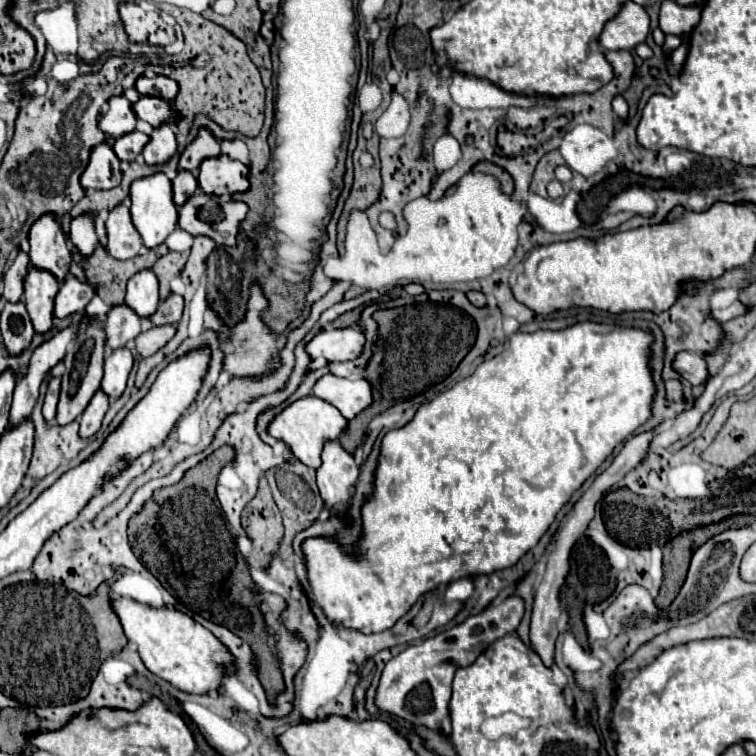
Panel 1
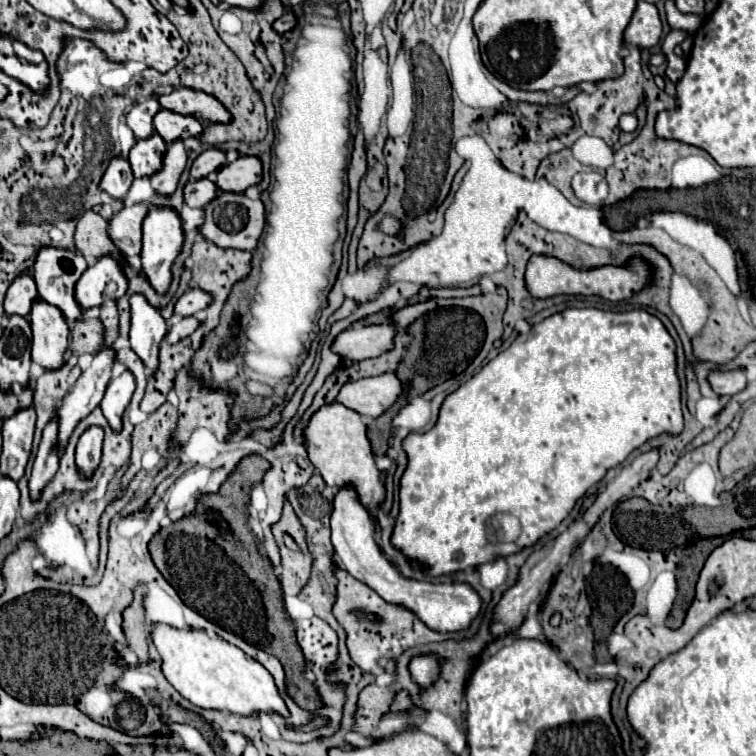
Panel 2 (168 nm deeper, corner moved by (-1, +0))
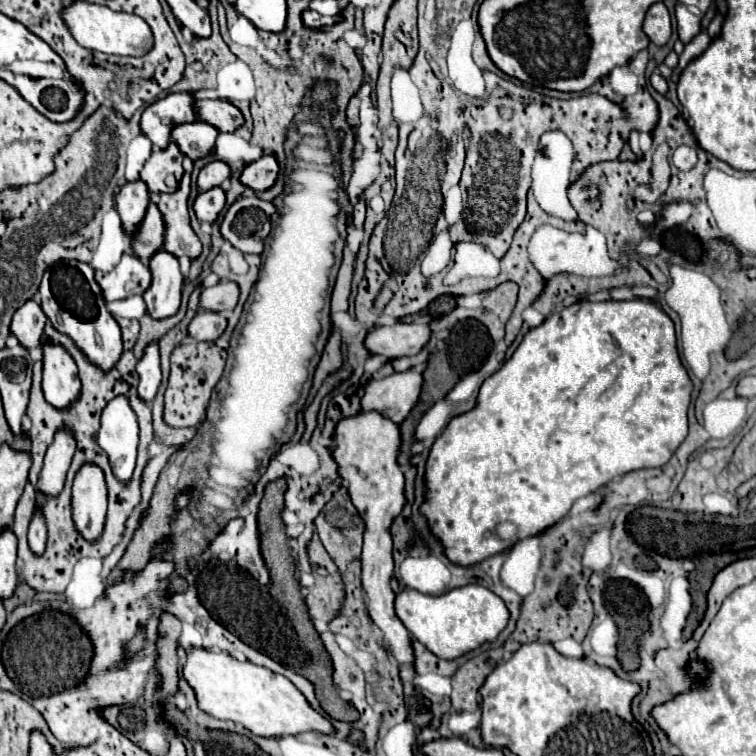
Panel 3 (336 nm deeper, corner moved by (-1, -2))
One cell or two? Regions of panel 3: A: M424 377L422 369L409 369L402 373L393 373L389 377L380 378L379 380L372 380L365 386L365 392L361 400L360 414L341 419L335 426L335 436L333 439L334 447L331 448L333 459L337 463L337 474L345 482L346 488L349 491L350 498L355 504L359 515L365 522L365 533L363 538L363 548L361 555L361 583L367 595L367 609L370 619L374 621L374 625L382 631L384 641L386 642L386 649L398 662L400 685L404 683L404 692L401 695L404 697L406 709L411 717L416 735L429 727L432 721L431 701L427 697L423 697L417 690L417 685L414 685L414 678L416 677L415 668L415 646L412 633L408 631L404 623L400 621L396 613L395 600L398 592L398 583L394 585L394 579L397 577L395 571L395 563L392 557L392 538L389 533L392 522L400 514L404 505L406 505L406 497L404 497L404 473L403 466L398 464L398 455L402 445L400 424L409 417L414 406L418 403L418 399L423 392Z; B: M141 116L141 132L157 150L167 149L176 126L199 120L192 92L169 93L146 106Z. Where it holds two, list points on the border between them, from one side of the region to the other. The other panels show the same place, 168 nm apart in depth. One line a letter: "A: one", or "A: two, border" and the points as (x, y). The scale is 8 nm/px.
A: two, border (362, 412), (376, 411), (399, 424)
B: one

